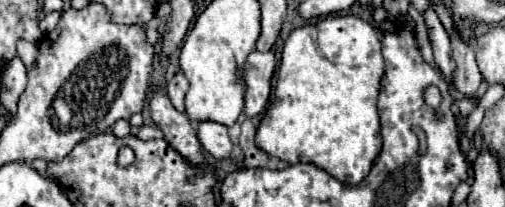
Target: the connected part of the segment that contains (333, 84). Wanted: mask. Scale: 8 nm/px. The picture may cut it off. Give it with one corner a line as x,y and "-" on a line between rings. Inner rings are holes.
327,16
321,18
315,24
307,24
301,28
295,28
285,46
283,46
283,54
281,54
281,68
277,72
277,86
275,86
275,100
269,106
267,114
263,116
259,128
257,128
257,136
255,142
261,150
265,150
269,156
275,156
287,164
299,164
299,162
311,162
317,168
329,172
333,178
337,178
339,182
345,184
359,184
371,170
373,160
377,158
377,154
381,152
381,134
379,134
379,116
377,116
377,94
379,94
379,82
383,76
383,56
381,56
381,30
377,30
373,24
365,22
359,16

